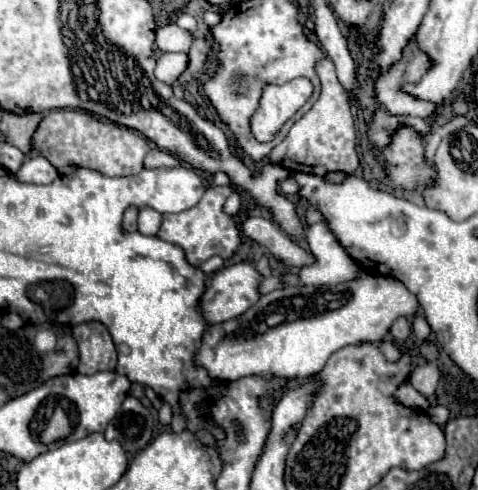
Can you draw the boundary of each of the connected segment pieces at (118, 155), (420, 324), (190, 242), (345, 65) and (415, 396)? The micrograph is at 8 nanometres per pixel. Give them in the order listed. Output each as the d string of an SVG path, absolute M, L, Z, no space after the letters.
M62 108L44 112L42 122L32 136L32 148L26 158L42 156L56 168L74 164L94 168L106 176L130 176L144 168L144 156L148 152L150 146L142 134L108 120L100 120L78 108Z
M416 316L416 318L414 318L412 328L414 328L414 334L416 334L420 340L426 340L426 338L430 336L430 326L428 326L428 322L426 322L422 316Z
M232 186L210 188L206 190L206 196L202 196L202 202L198 202L196 206L180 214L162 214L162 226L158 230L158 238L180 246L186 254L186 260L192 266L200 266L212 256L230 258L240 244L240 230L238 230L236 218L226 216L222 212L222 204L230 194L232 194Z
M322 2L314 6L314 32L320 40L320 46L324 48L324 52L328 54L328 58L334 62L336 66L336 74L338 80L344 84L344 88L350 92L358 86L356 76L354 76L354 60L348 52L348 42L340 32L338 26L338 18L334 16L334 12Z
M410 382L400 384L400 388L396 390L396 400L400 404L406 404L408 408L416 408L416 410L422 410L422 412L426 412L430 408L430 402L418 390L414 390Z

